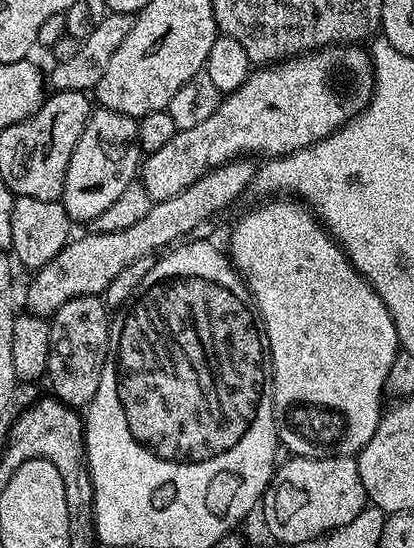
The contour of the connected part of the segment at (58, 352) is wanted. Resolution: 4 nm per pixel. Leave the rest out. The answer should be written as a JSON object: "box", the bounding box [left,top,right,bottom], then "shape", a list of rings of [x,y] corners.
{"box":[47,296,111,410],"shape":[[[80,296],[79,298],[71,298],[67,302],[63,302],[63,306],[59,306],[59,310],[53,313],[49,320],[49,329],[51,330],[51,342],[49,343],[49,371],[47,373],[47,381],[53,387],[52,395],[64,404],[76,410],[84,409],[95,398],[95,390],[99,390],[99,378],[103,378],[103,366],[107,362],[107,354],[109,353],[109,325],[111,323],[111,312],[101,296]]]}

